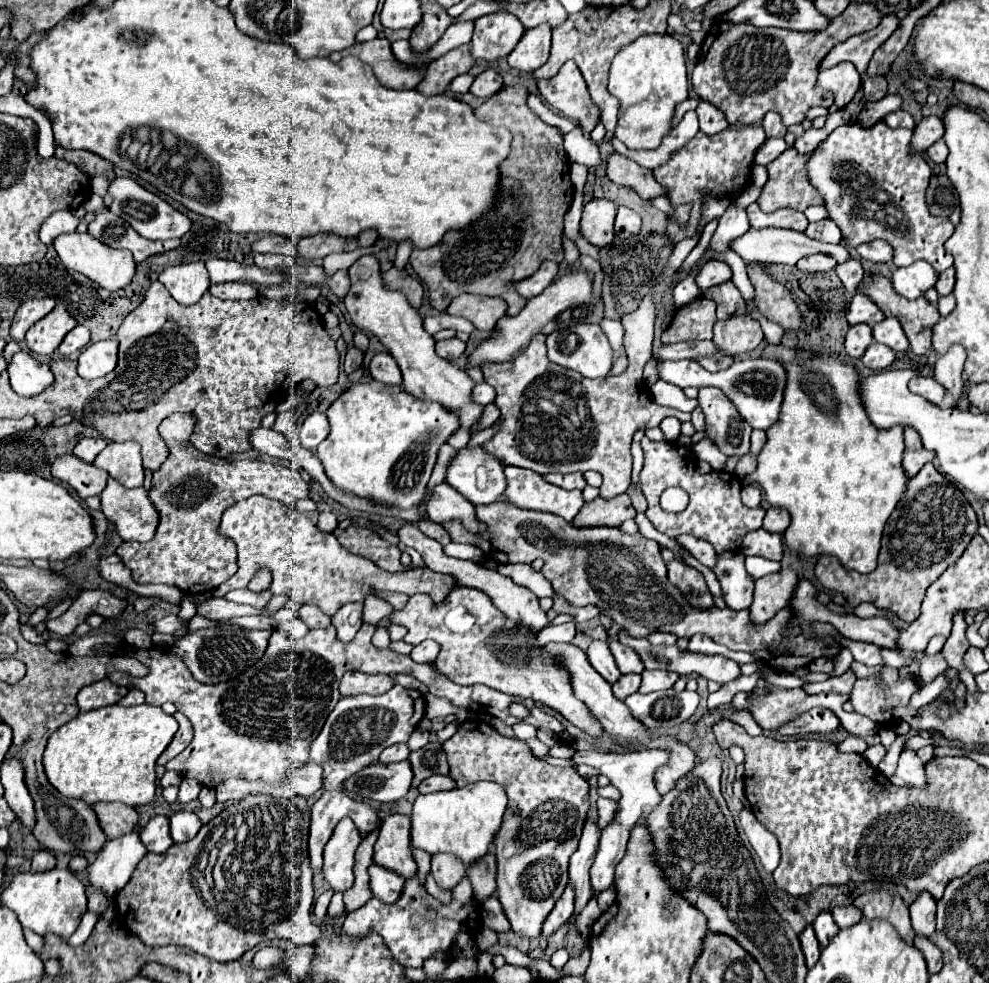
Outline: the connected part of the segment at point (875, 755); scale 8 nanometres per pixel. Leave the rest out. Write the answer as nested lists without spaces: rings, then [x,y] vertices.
[[[878,744],[878,746],[870,746],[870,748],[864,752],[864,758],[876,768],[878,762],[880,762],[880,758],[884,758],[884,754],[886,754],[886,748],[884,748],[882,744]]]

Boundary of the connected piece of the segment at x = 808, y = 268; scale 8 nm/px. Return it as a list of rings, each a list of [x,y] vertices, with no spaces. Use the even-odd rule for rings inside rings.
[[[812,254],[812,256],[800,258],[796,266],[798,266],[798,270],[802,270],[802,272],[826,272],[826,270],[834,268],[836,262],[834,262],[832,256],[826,256],[826,254]]]

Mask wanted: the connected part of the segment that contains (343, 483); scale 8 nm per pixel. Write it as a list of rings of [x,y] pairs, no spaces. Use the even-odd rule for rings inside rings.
[[[376,380],[352,384],[352,388],[328,408],[326,416],[330,420],[330,434],[316,448],[316,456],[322,462],[330,482],[346,494],[368,498],[376,506],[398,510],[416,508],[420,504],[436,462],[436,452],[458,428],[454,414],[446,414],[446,410],[442,410],[436,402],[420,402],[406,394],[404,386],[386,386]]]

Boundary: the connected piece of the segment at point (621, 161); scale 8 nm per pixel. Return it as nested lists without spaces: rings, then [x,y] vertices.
[[[612,152],[606,160],[606,176],[620,186],[634,188],[644,200],[652,200],[658,194],[666,194],[666,190],[654,180],[652,170],[636,166],[630,158]]]

